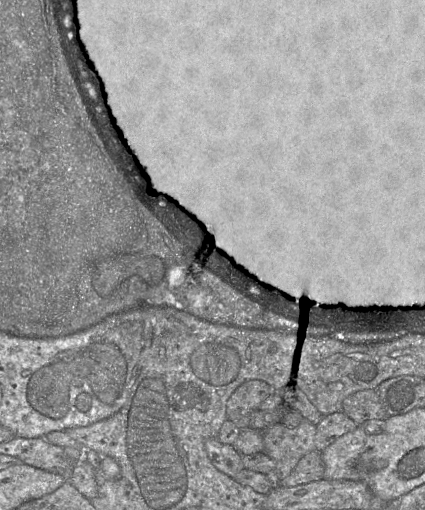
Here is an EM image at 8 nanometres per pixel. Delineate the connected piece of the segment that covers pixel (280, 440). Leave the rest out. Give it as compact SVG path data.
M304 421L298 426L285 422L261 430L263 453L275 461L273 480L279 483L295 468L299 460L315 451L317 424Z

